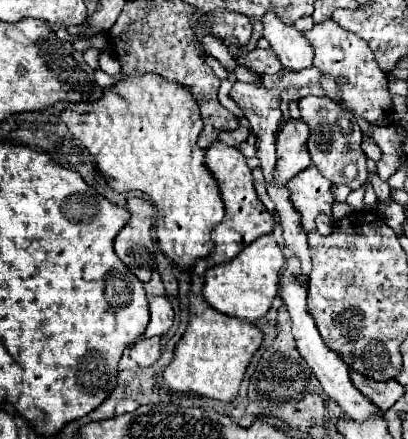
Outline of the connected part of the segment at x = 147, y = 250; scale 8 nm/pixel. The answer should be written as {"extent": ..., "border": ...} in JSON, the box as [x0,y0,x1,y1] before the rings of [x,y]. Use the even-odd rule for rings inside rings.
{"extent":[115,198,155,282],"border":[[[129,198],[127,208],[131,220],[115,236],[115,254],[141,282],[147,282],[155,262],[155,246],[151,238],[155,206],[145,198]]]}

